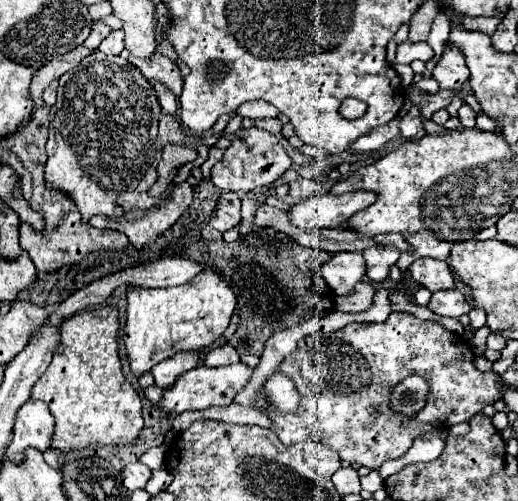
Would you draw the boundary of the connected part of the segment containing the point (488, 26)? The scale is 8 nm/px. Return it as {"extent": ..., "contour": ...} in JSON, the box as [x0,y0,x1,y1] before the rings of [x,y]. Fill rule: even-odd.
{"extent":[464,16,502,36],"contour":[[[464,16],[464,28],[474,28],[480,32],[486,32],[488,36],[496,30],[496,26],[502,22],[502,16],[484,16],[484,18],[470,18]]]}

